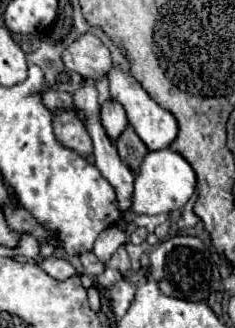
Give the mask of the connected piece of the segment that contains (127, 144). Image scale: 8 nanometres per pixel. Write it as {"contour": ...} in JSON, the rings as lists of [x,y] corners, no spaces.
{"contour":[[[128,126],[128,128],[122,132],[122,136],[116,140],[116,148],[118,148],[120,160],[122,160],[134,174],[138,174],[140,164],[142,164],[144,156],[148,154],[148,148],[146,148],[146,144],[138,138],[138,134],[134,132],[132,126]]]}

